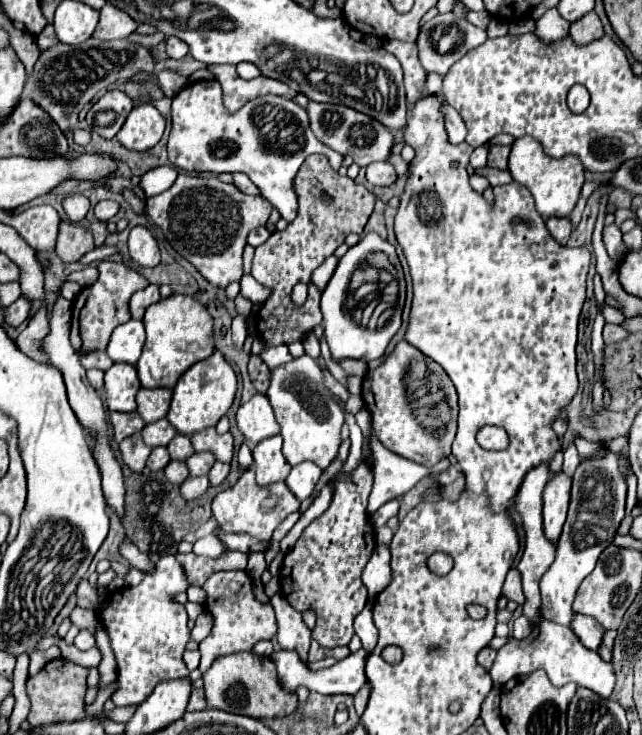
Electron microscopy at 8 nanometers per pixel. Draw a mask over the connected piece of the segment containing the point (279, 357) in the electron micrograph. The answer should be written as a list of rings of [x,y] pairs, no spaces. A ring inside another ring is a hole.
[[[259,337],[253,341],[253,353],[259,355],[267,367],[277,367],[277,365],[283,365],[283,363],[287,363],[287,361],[293,359],[291,353],[289,353],[289,349],[285,345],[267,347],[265,341],[259,339]]]

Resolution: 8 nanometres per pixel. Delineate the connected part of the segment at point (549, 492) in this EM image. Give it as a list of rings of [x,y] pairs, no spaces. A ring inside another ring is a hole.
[[[563,473],[553,475],[543,491],[543,529],[547,541],[551,541],[553,545],[561,535],[567,517],[569,497],[571,497],[571,479]]]

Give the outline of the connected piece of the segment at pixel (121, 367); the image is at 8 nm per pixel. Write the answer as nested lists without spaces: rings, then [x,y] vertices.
[[[113,363],[105,371],[105,395],[107,395],[107,407],[111,411],[135,411],[135,395],[139,391],[139,379],[137,371],[129,363]]]

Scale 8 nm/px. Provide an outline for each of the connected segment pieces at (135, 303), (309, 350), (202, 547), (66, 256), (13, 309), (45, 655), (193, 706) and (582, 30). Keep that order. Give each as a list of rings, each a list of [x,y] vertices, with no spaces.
[[[149,285],[147,289],[143,289],[143,291],[139,291],[139,293],[135,293],[135,295],[131,297],[131,303],[129,303],[131,315],[133,315],[135,319],[143,319],[145,309],[147,309],[149,305],[157,303],[159,299],[161,299],[161,297],[159,297],[159,285]]]
[[[305,333],[303,335],[303,347],[305,347],[305,353],[313,359],[319,357],[319,341],[315,337],[315,333]]]
[[[207,535],[203,539],[199,539],[195,545],[193,545],[193,553],[199,553],[199,555],[205,555],[205,557],[221,557],[225,553],[225,547],[221,545],[221,541],[215,537],[215,535]]]
[[[63,221],[59,223],[59,237],[57,237],[55,251],[65,263],[75,263],[93,249],[95,245],[89,229],[79,227],[75,223],[63,223]]]
[[[21,295],[13,305],[5,309],[5,323],[11,327],[19,327],[29,317],[29,311],[31,311],[31,301]]]
[[[51,647],[51,649],[45,649],[45,651],[35,651],[31,653],[31,665],[29,665],[29,673],[35,675],[39,669],[43,669],[49,661],[53,659],[59,659],[61,657],[61,651],[57,647]]]
[[[193,689],[187,711],[201,711],[201,709],[205,709],[205,707],[207,707],[207,703],[205,703],[205,693],[203,693],[203,689]]]
[[[589,11],[587,15],[583,15],[583,19],[571,23],[569,35],[575,39],[575,43],[587,45],[587,43],[591,43],[593,39],[603,37],[605,33],[603,33],[603,25],[601,25],[597,13],[595,13],[595,11]]]

